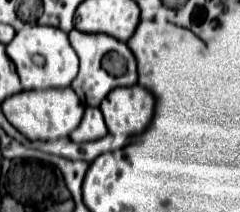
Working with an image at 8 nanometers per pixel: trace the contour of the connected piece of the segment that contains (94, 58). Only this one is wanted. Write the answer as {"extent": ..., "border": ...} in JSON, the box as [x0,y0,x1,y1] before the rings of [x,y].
{"extent":[70,29,126,107],"border":[[[76,29],[70,31],[70,43],[80,59],[80,71],[76,79],[70,83],[70,89],[74,89],[74,93],[82,99],[84,105],[98,107],[112,89],[124,87],[122,77],[118,79],[104,71],[102,59],[106,53],[114,51],[114,47],[126,45],[108,35],[90,35],[80,33]]]}

